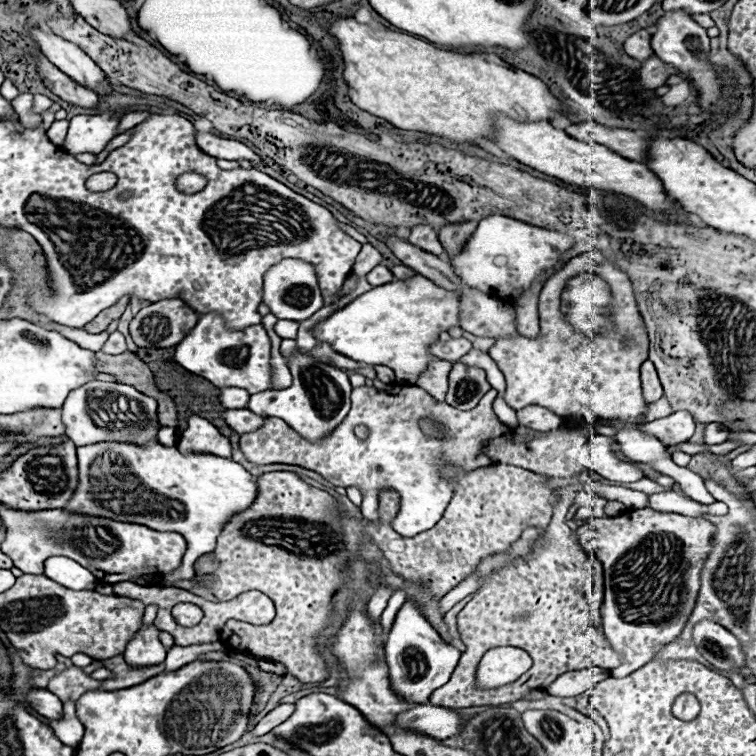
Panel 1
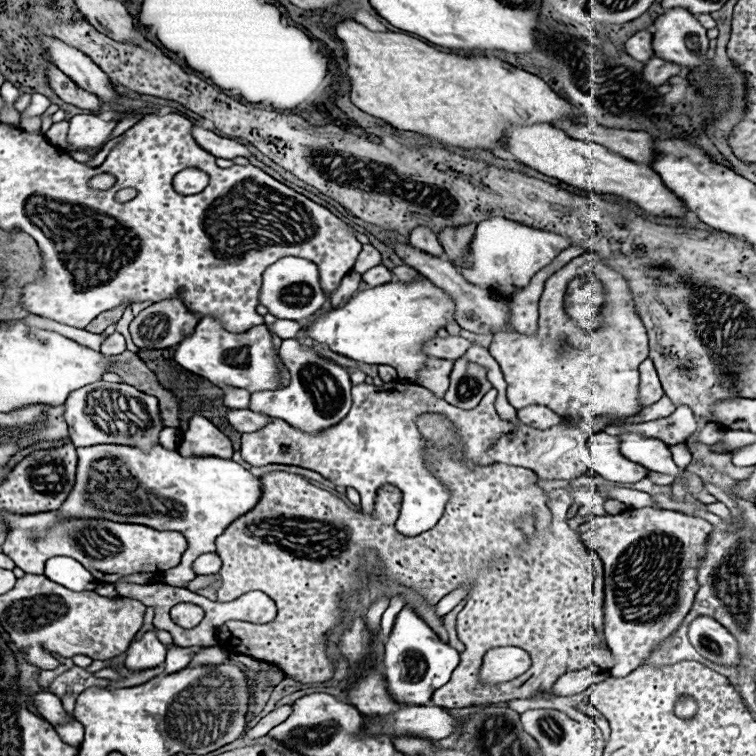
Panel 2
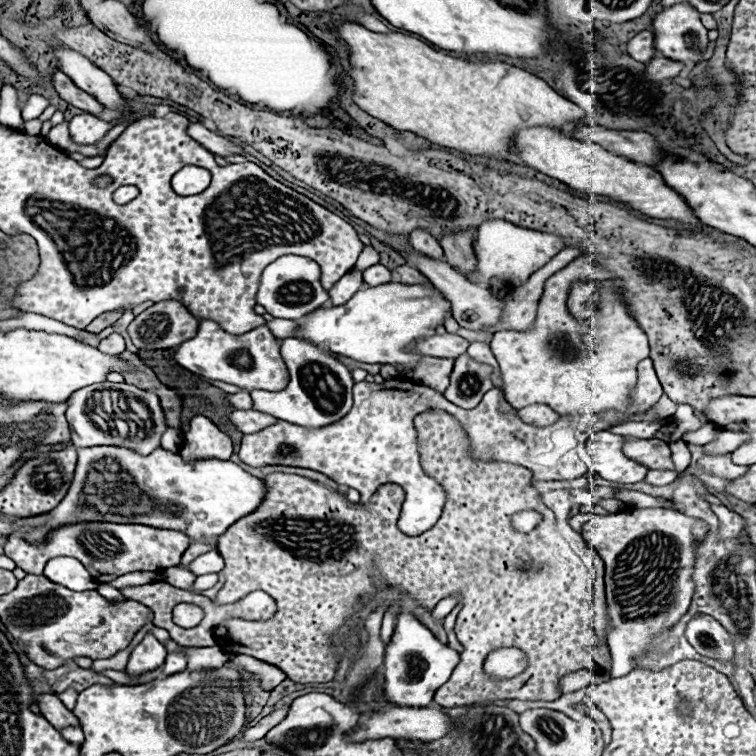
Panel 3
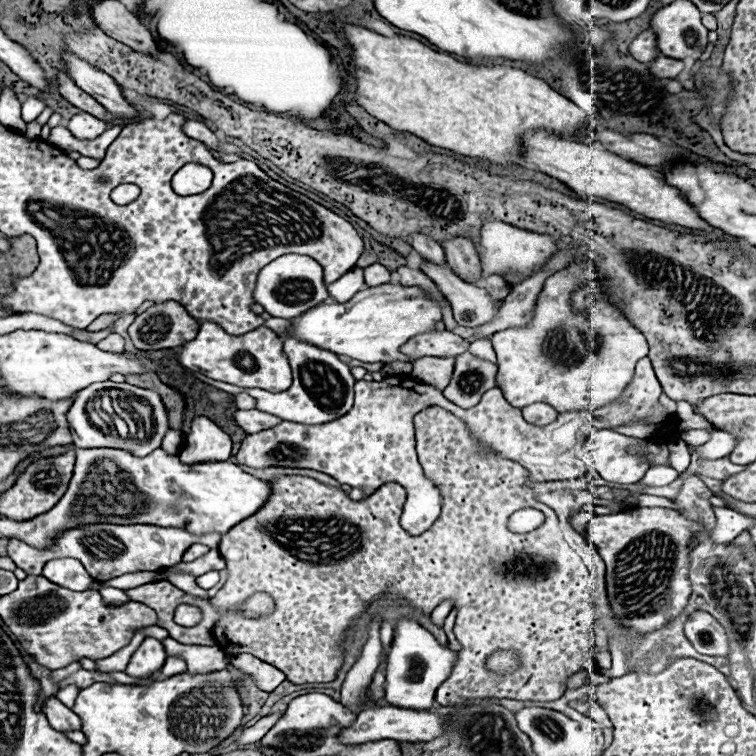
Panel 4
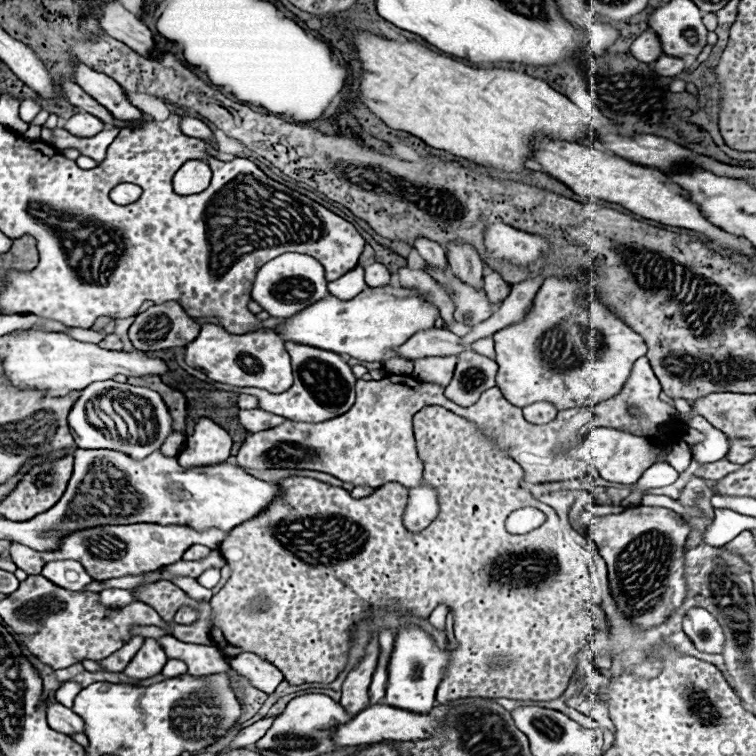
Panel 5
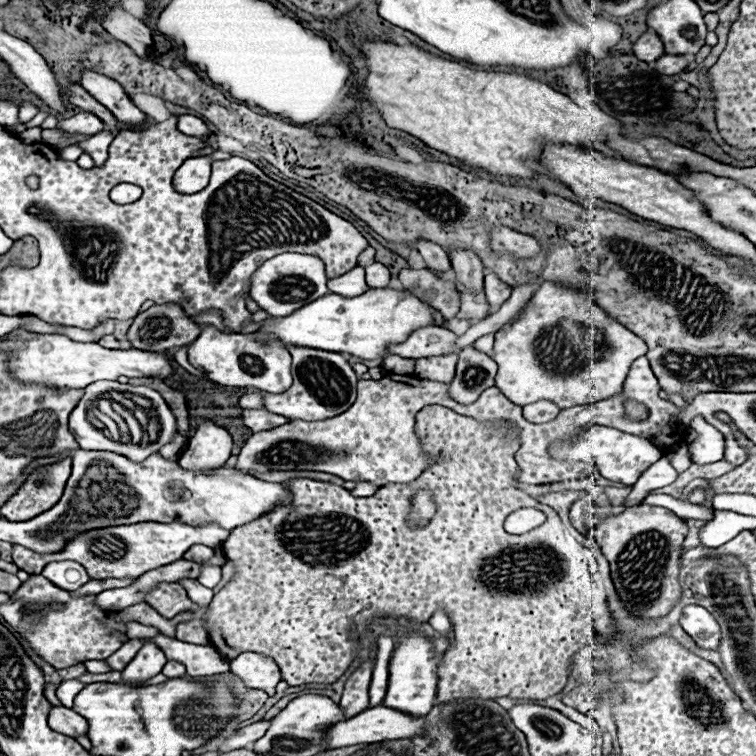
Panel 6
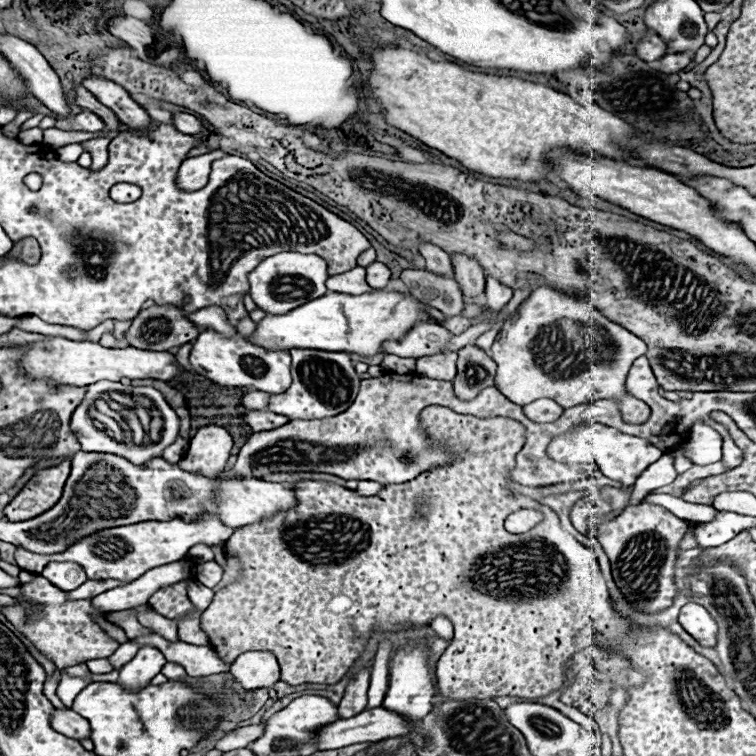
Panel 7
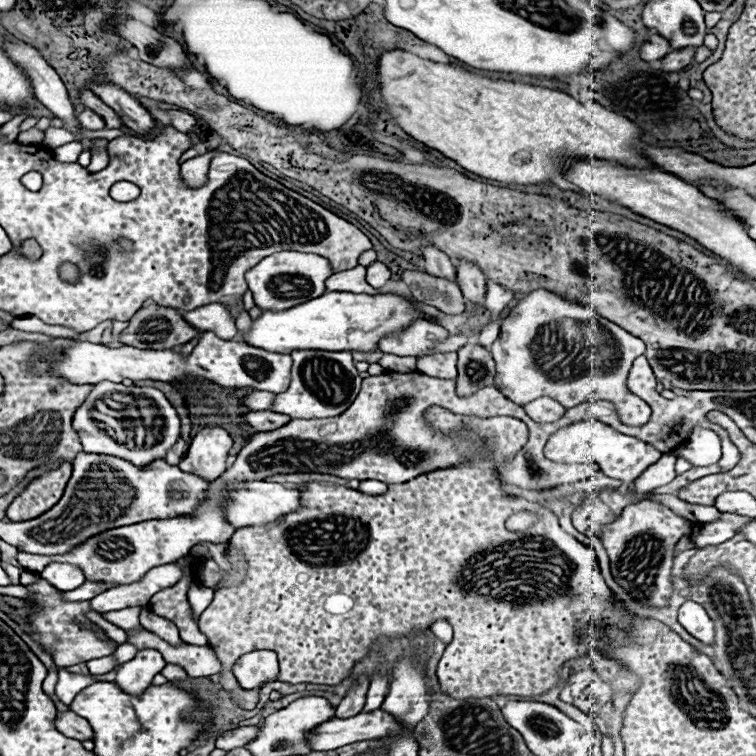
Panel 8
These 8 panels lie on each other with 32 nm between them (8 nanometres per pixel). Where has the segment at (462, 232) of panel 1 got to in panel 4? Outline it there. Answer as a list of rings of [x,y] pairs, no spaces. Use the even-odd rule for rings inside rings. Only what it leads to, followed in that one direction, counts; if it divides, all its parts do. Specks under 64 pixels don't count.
[[[462,238],[446,240],[444,250],[446,250],[446,262],[448,262],[448,266],[462,280],[468,280],[470,284],[476,284],[480,280],[482,266],[480,266],[478,252],[476,252],[476,248],[474,248],[474,244],[470,240],[462,240]]]

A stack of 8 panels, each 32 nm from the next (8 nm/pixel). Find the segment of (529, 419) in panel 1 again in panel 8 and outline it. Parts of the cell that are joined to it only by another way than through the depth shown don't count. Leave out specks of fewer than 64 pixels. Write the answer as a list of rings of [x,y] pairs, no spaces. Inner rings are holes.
[[[548,396],[524,404],[524,410],[532,420],[538,420],[538,422],[554,422],[566,412],[566,408],[560,402]]]

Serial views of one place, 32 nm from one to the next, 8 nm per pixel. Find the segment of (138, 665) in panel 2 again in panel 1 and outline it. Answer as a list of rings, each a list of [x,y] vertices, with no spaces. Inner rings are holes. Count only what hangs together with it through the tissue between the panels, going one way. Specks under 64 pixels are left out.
[[[148,626],[140,628],[136,636],[126,646],[124,660],[128,666],[156,666],[166,658],[166,648],[158,640],[158,628]]]

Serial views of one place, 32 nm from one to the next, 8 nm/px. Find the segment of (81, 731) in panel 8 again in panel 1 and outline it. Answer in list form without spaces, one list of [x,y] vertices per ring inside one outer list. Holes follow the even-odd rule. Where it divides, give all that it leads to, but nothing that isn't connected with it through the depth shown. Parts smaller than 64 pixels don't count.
[[[40,688],[40,690],[30,690],[26,694],[26,702],[44,718],[48,718],[50,722],[60,720],[62,718],[62,702],[58,696],[54,696],[52,692]]]

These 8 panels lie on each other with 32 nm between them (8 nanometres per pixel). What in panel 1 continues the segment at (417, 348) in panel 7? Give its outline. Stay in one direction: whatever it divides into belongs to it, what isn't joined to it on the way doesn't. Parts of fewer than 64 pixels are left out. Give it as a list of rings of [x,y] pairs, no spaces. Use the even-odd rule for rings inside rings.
[[[450,338],[446,342],[438,342],[430,346],[432,356],[440,360],[450,360],[450,362],[456,362],[458,358],[468,354],[468,350],[470,350],[470,340],[466,338]]]

